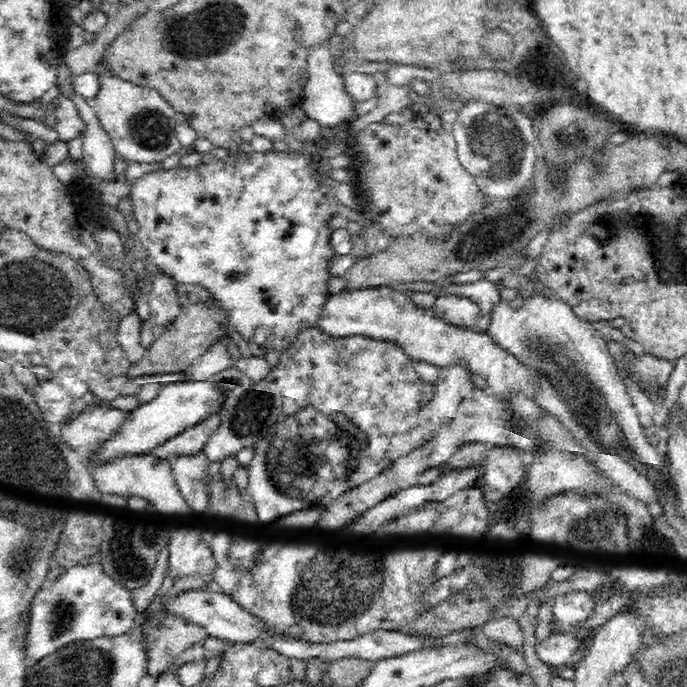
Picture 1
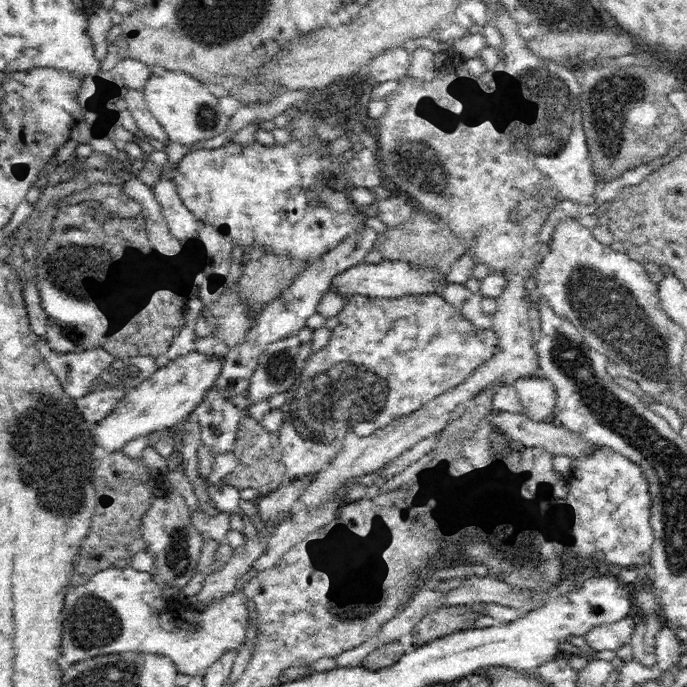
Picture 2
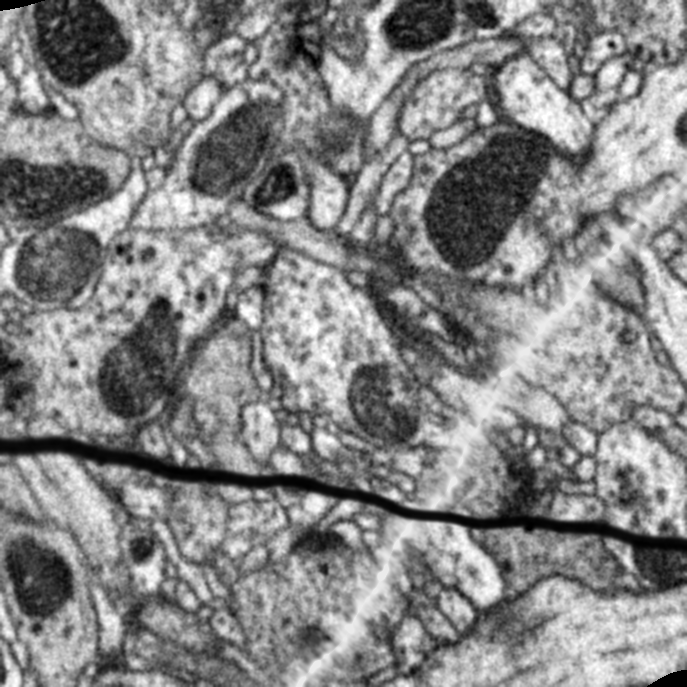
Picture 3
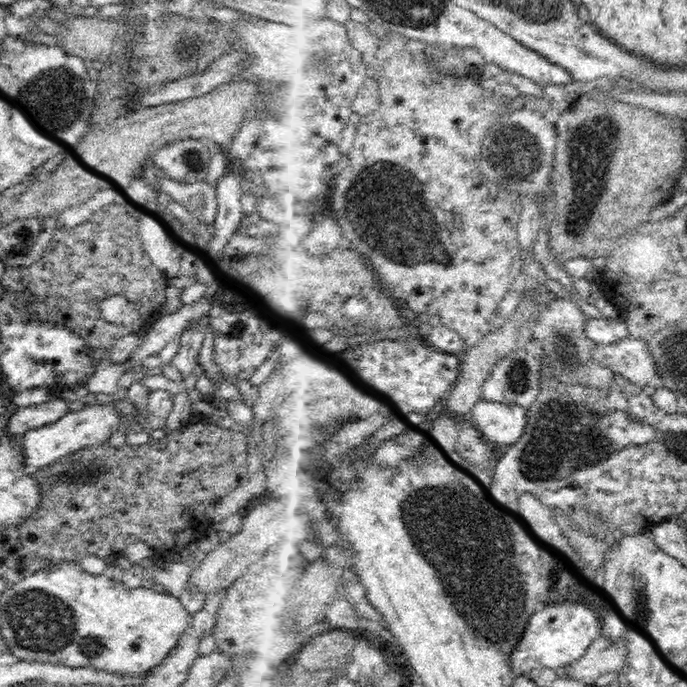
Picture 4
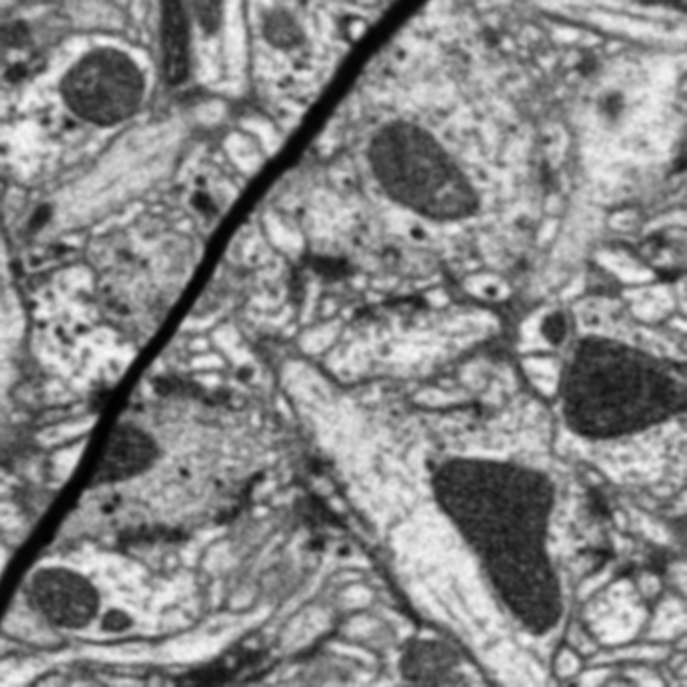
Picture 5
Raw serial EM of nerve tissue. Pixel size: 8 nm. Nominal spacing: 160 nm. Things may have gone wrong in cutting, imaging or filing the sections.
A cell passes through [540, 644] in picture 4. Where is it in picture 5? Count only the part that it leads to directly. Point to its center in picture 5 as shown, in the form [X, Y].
[619, 616]

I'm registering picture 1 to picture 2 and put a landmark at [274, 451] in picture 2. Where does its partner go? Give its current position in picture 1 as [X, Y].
[245, 503]

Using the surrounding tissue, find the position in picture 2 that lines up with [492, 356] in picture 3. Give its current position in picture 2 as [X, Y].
[358, 516]

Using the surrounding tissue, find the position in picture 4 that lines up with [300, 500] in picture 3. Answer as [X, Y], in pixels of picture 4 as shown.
[211, 296]

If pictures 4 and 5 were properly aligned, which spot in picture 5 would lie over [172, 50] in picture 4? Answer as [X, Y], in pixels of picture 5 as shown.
[214, 35]

